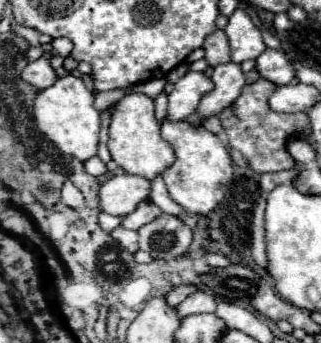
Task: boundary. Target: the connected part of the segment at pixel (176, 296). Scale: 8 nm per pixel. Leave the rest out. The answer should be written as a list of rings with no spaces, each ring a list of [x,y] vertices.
[[[177,286],[175,290],[171,290],[165,300],[169,302],[169,306],[177,306],[179,302],[183,302],[191,292],[195,292],[195,286]]]

